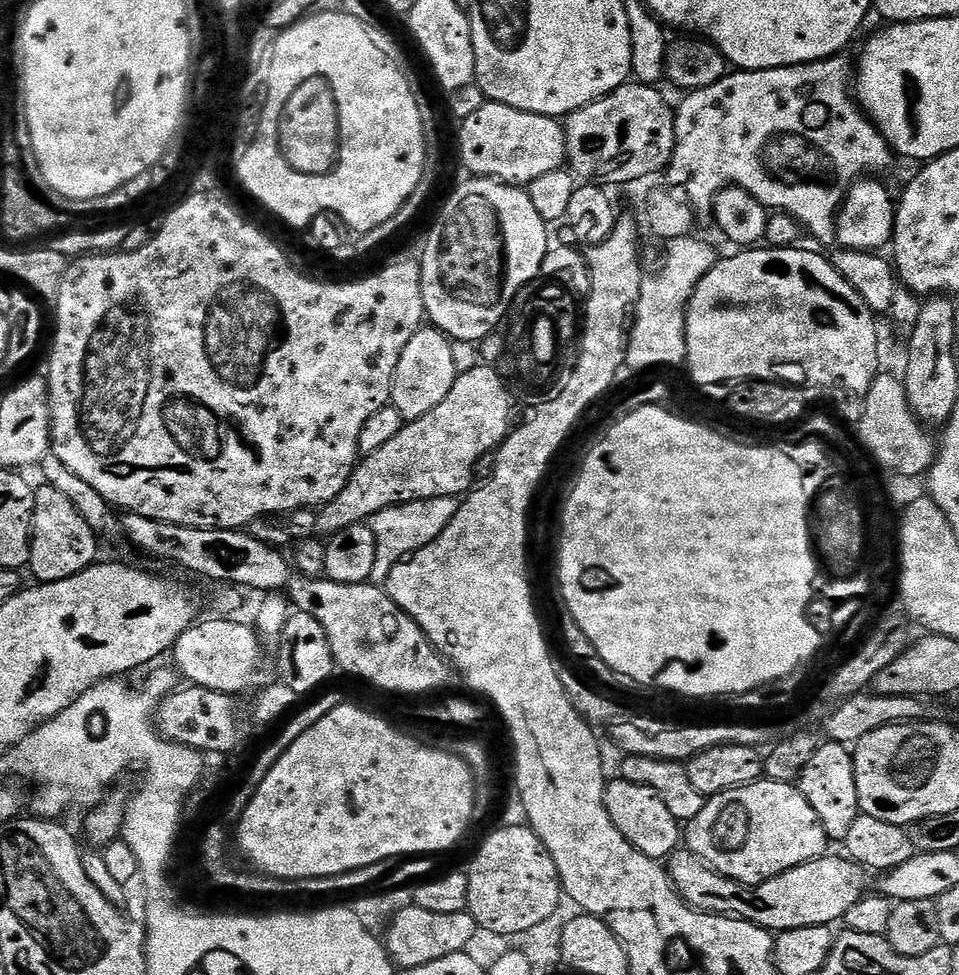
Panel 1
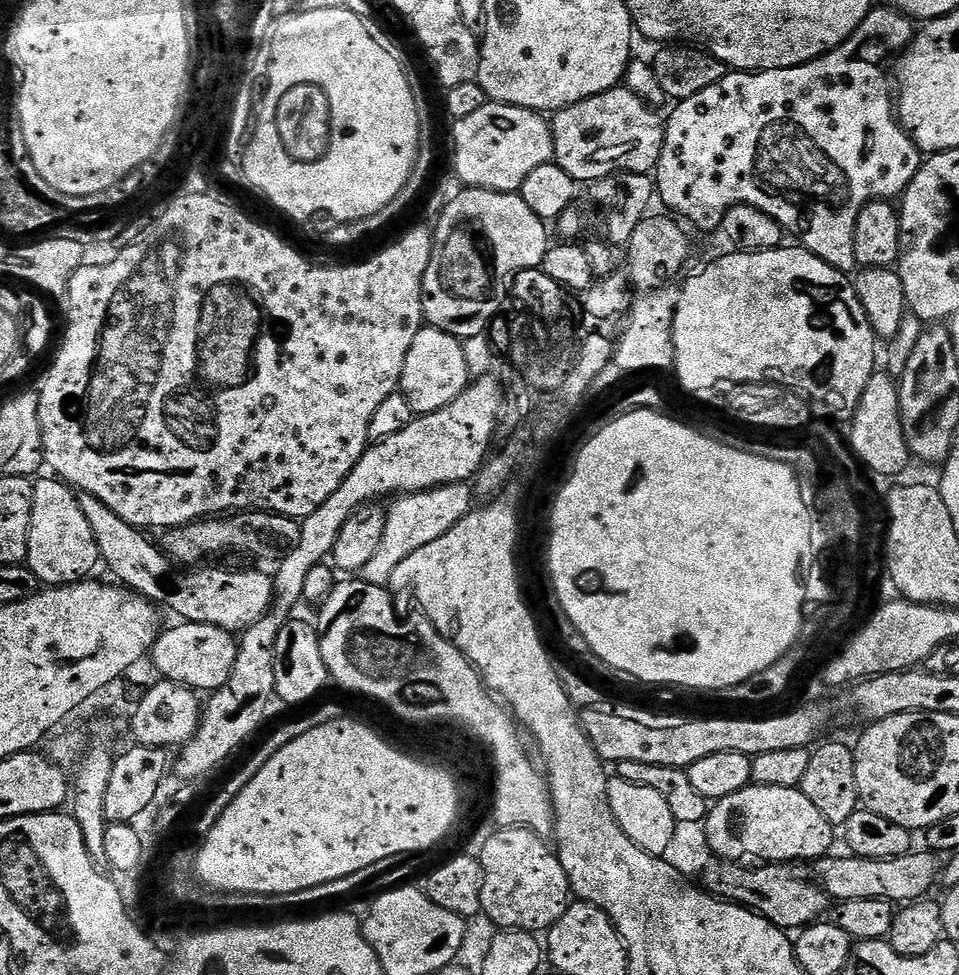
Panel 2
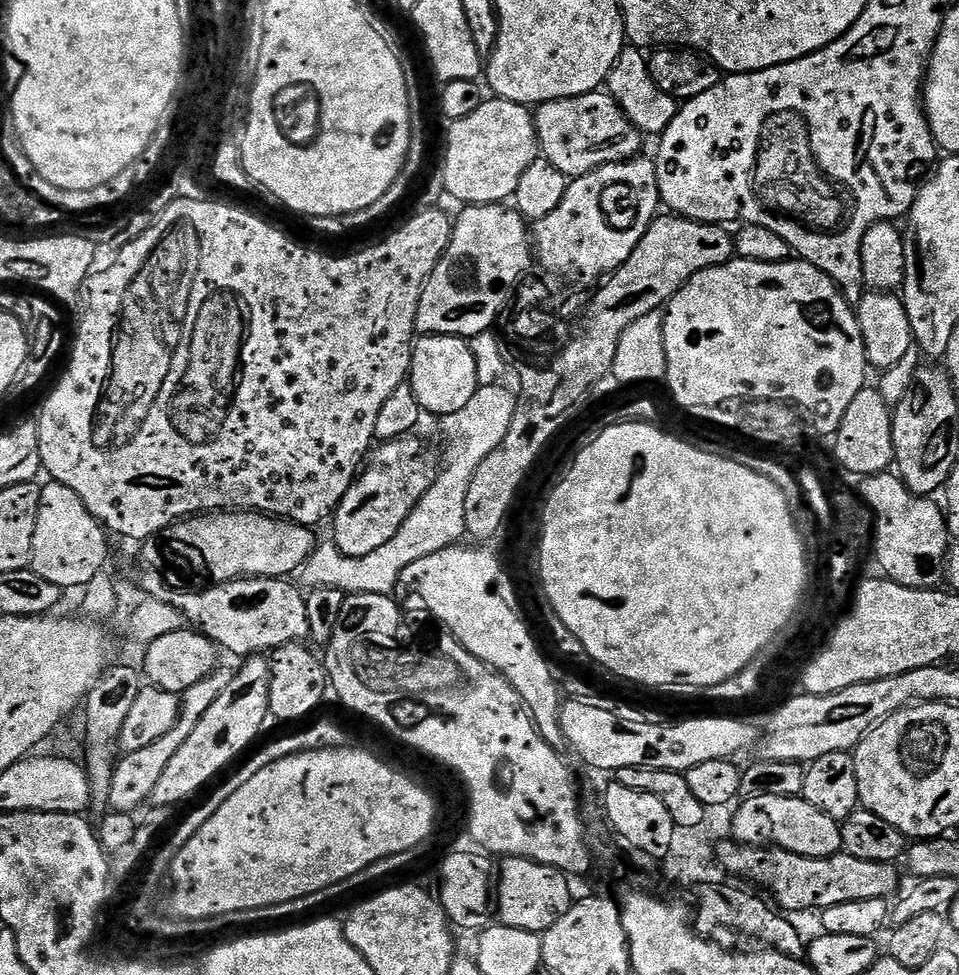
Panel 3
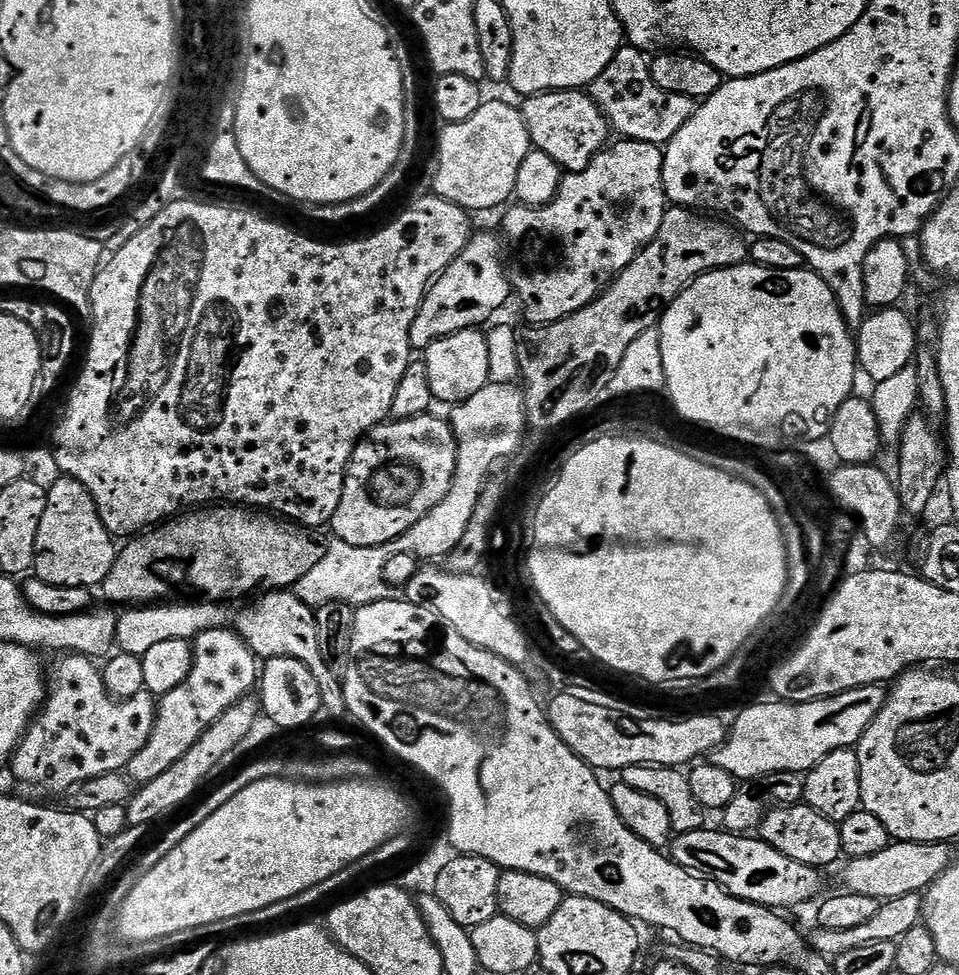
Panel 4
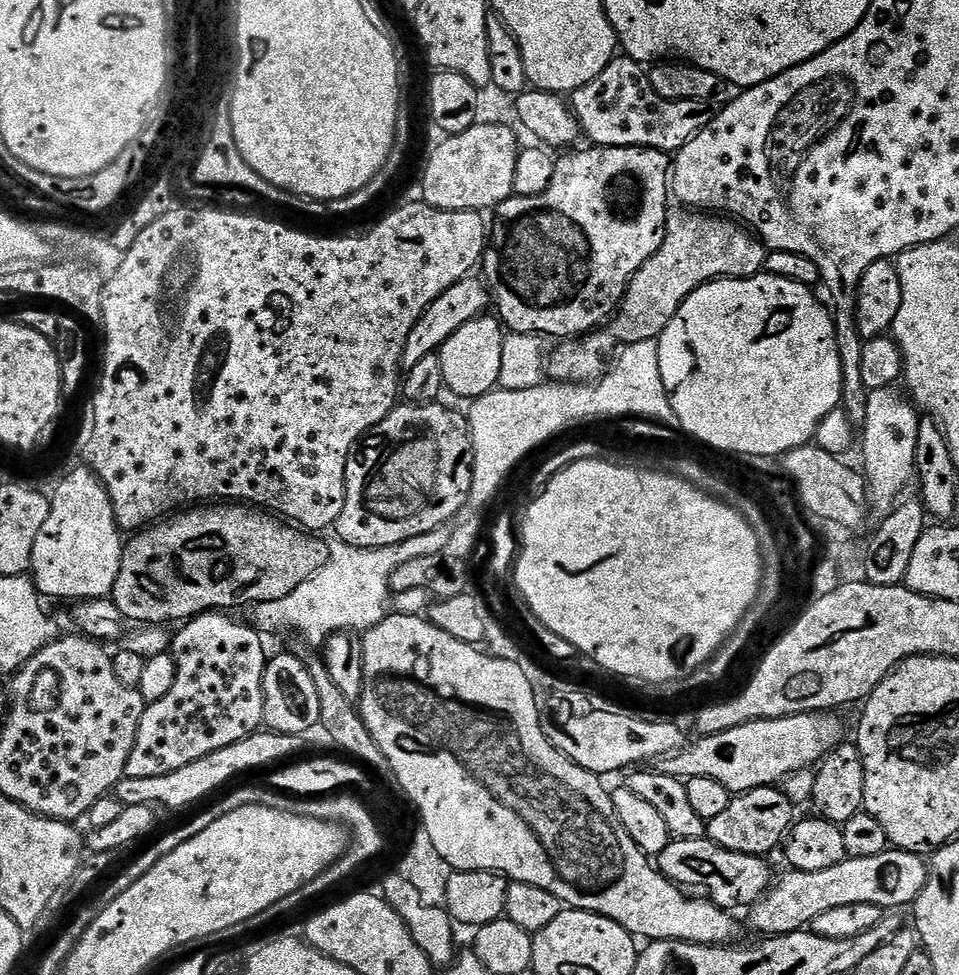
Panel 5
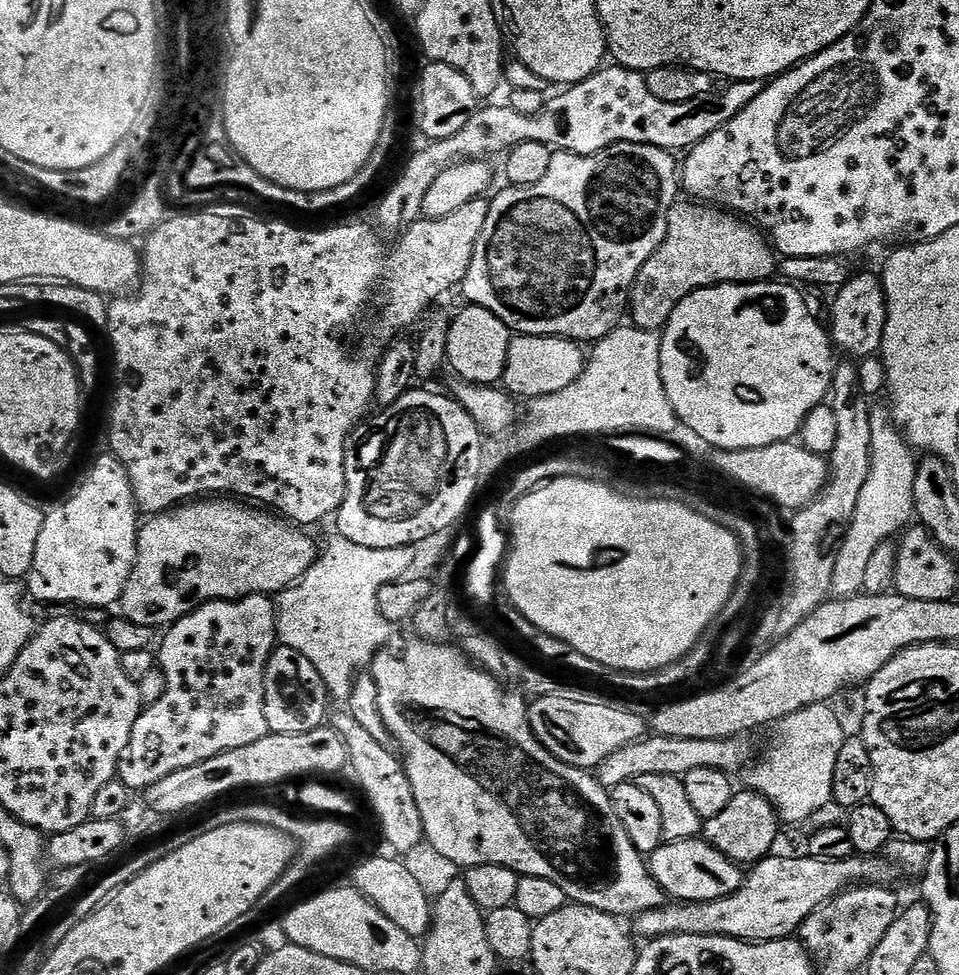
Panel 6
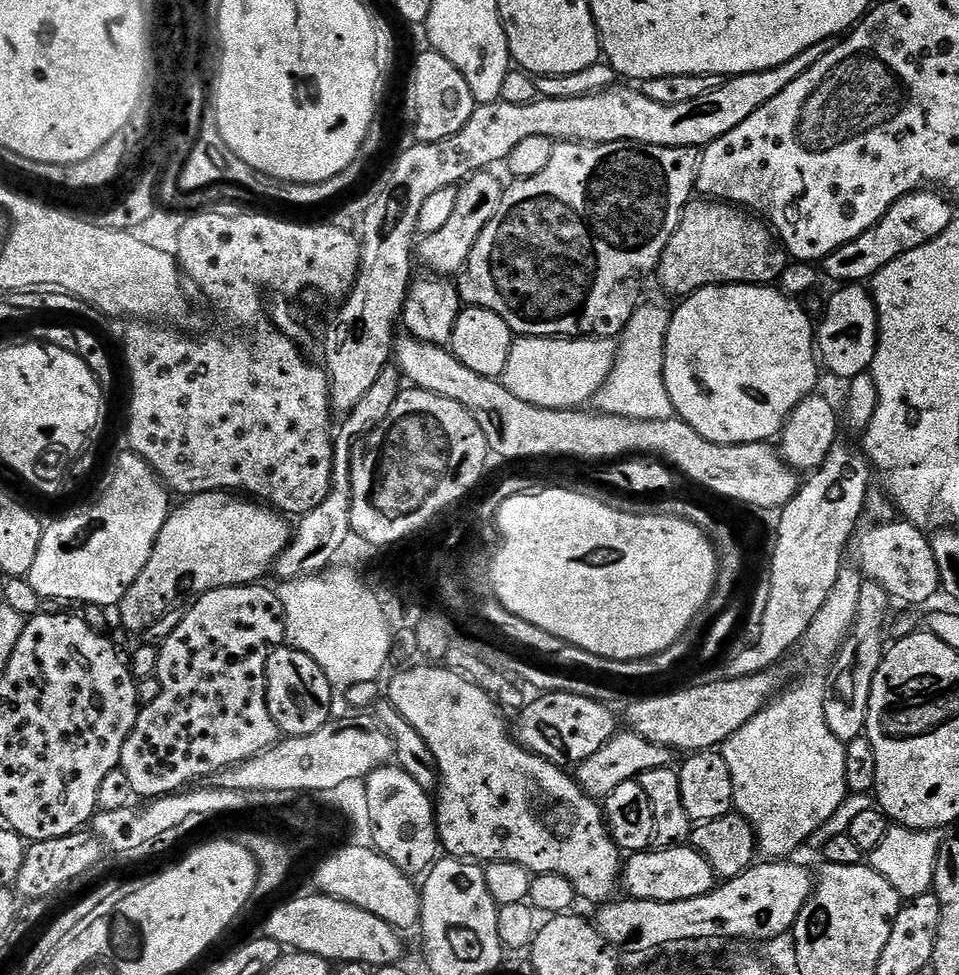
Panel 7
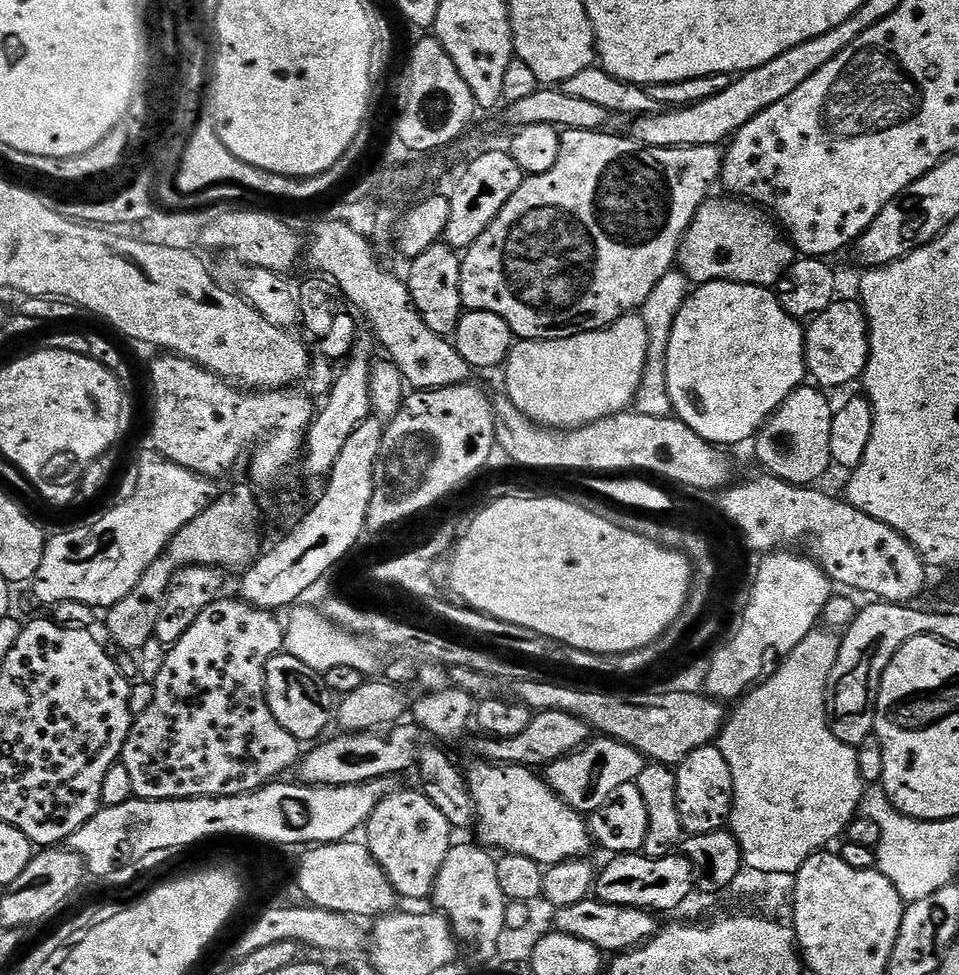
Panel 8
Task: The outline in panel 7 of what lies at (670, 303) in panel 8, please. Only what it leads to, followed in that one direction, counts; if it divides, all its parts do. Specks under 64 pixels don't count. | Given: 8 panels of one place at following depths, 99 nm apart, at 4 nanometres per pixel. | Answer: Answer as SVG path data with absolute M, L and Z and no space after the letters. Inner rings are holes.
M644 302L637 307L636 313L632 315L630 322L624 327L624 331L619 337L614 366L604 385L596 391L594 404L599 411L631 420L673 419L674 409L670 402L670 394L666 390L666 378L664 377L664 347L668 337L669 319L669 309L664 309L660 304Z

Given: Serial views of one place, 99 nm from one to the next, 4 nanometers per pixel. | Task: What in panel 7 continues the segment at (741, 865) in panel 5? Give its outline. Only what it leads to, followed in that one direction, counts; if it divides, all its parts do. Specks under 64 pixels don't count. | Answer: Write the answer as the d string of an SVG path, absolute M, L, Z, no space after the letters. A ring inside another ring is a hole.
M691 846L631 853L622 864L622 888L633 900L678 902L698 898L716 887L718 877L706 858Z

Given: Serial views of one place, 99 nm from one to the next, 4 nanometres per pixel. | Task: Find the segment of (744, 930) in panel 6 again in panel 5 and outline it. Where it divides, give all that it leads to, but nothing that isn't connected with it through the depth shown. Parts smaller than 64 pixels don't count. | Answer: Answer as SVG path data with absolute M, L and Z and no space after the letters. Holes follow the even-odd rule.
M889 850L868 858L848 856L842 862L838 862L826 870L810 870L809 872L788 870L781 880L779 877L772 887L755 904L751 905L752 924L765 937L784 936L787 932L807 929L812 920L818 918L818 914L826 914L826 910L836 910L838 906L873 904L882 910L900 910L903 904L915 905L917 898L920 897L920 892L928 881L928 870L929 865L921 853L903 850Z

